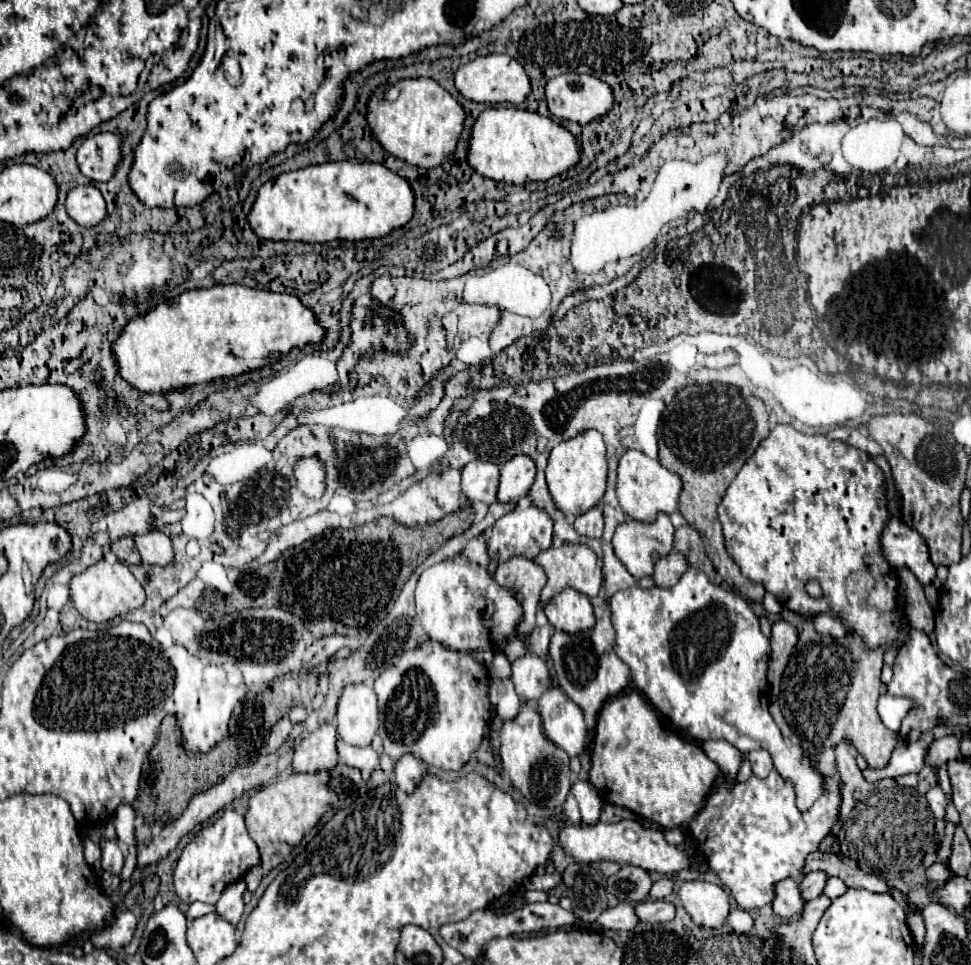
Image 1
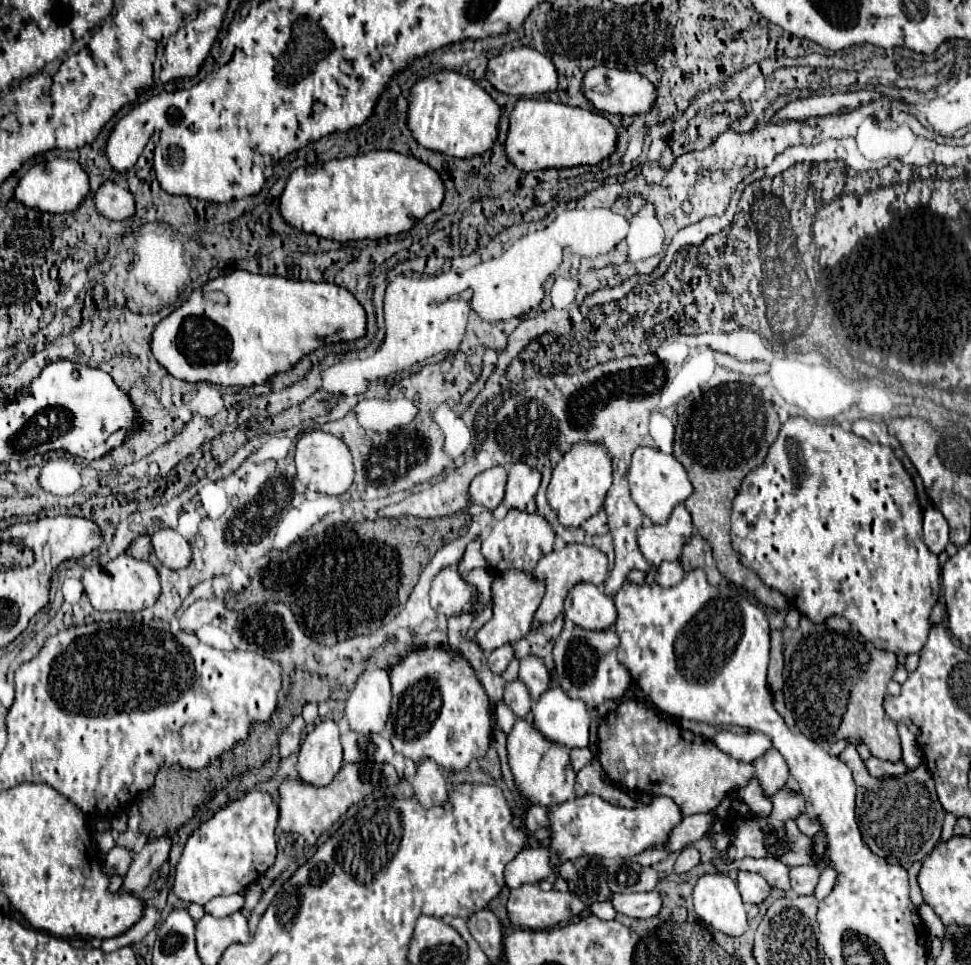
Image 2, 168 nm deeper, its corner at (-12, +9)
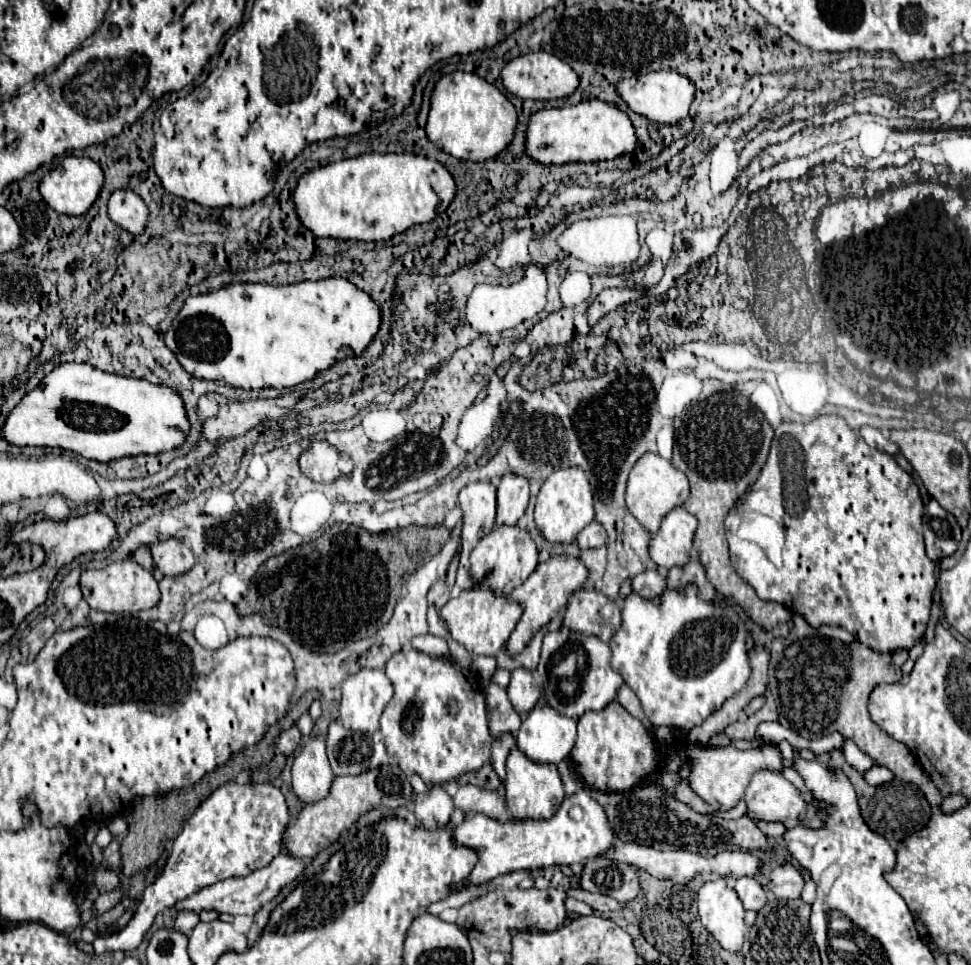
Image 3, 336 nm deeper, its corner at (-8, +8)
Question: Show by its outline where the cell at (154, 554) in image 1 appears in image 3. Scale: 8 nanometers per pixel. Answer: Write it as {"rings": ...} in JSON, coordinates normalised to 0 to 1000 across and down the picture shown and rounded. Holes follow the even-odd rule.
{"rings":[[[173,558],[157,566],[157,578],[169,597],[185,597],[200,587],[198,570],[181,558]]]}

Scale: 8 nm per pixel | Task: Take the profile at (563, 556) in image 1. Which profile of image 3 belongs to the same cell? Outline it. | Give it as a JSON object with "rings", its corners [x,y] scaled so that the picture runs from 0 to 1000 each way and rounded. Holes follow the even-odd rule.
{"rings":[[[579,574],[579,576],[568,576],[568,578],[562,580],[560,584],[554,584],[552,591],[544,597],[544,601],[542,601],[540,605],[531,607],[531,609],[521,618],[523,622],[538,626],[538,630],[540,630],[540,634],[538,634],[538,638],[536,638],[536,642],[533,642],[533,647],[531,647],[531,651],[529,651],[529,655],[525,657],[525,661],[523,661],[523,665],[521,665],[521,676],[523,676],[525,680],[536,678],[536,676],[542,672],[542,667],[546,665],[546,661],[548,661],[560,647],[564,647],[577,632],[583,630],[585,618],[587,618],[589,613],[593,613],[593,611],[599,609],[599,605],[604,603],[604,597],[606,597],[604,587],[601,587],[595,578],[591,578],[591,576],[581,576],[581,574]]]}

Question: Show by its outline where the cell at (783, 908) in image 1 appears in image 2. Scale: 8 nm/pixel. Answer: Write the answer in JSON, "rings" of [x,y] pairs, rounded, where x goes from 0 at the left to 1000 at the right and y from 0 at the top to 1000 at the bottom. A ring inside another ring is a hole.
{"rings":[[[737,890],[737,903],[739,905],[758,905],[758,903],[779,903],[783,905],[793,919],[797,921],[805,921],[805,923],[814,923],[814,901],[801,892],[801,890],[770,890],[770,892],[758,892],[758,894],[748,894],[744,890]]]}

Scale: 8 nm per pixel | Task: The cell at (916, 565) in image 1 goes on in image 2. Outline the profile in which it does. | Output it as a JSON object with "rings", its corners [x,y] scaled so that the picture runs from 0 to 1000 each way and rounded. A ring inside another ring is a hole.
{"rings":[[[964,527],[952,530],[952,563],[962,575],[968,575],[976,565],[976,542]]]}

